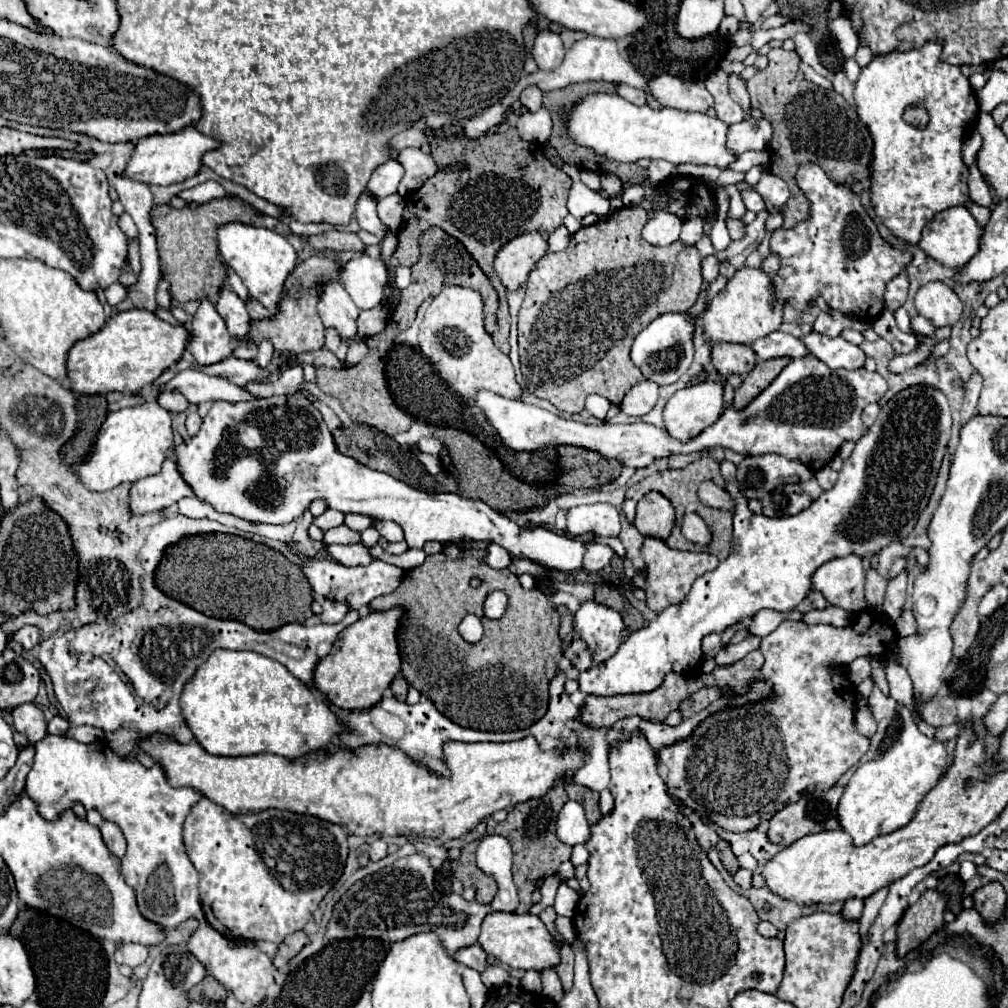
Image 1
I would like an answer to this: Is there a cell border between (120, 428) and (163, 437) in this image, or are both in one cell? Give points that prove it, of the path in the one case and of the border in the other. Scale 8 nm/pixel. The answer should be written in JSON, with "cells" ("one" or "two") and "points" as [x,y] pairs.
{"cells":"one","points":[[140,434]]}

